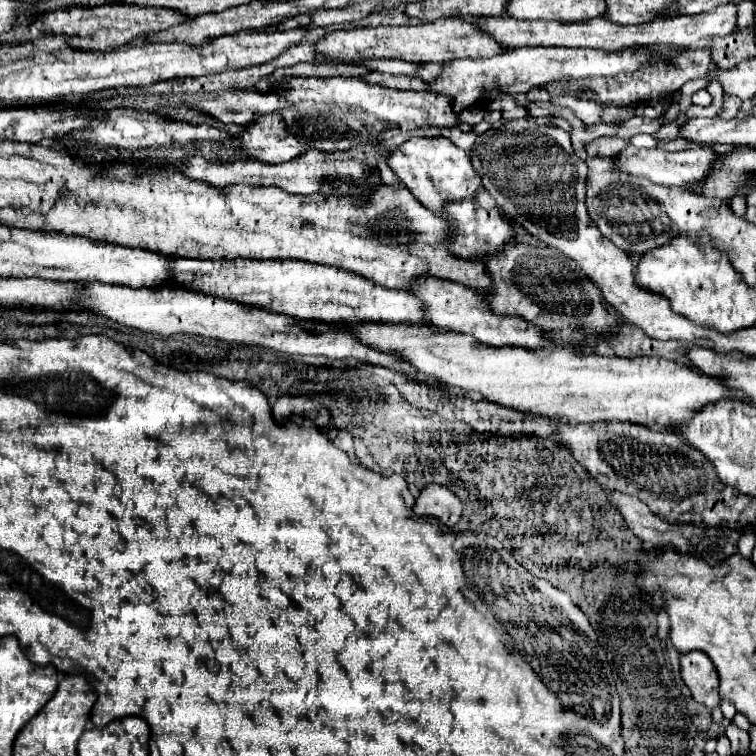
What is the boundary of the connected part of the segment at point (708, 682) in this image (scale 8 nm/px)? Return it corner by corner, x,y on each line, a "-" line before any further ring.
696,650
680,656
680,674
696,702
708,706
710,710
720,704
718,672
706,654

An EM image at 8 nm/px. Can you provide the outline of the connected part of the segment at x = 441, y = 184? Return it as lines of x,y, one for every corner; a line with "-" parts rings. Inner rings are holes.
410,138
400,148
390,152
388,166
394,170
400,182
404,182
410,192
436,216
446,218
444,204
474,198
482,188
482,178
472,168
470,156
456,148
448,138

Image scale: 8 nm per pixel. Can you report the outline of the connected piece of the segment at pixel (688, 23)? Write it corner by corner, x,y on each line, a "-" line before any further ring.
718,6
710,12
694,14
694,16
674,16
648,24
616,24
608,18
592,18
590,22
530,22
530,20
514,20
506,16
494,16
480,22
482,30
490,32
502,46
558,46
558,48
600,48
604,52
618,52
636,46
652,46
652,44
682,44
692,46
702,38
726,36
736,26
736,6

